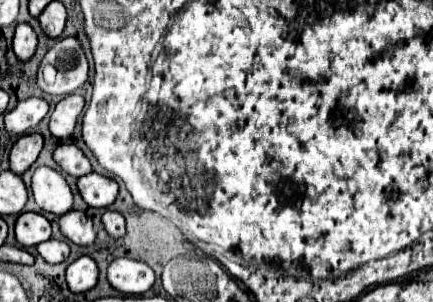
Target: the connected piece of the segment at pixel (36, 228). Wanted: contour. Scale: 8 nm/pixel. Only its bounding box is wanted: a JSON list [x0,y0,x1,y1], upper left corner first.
[16,213,52,247]

